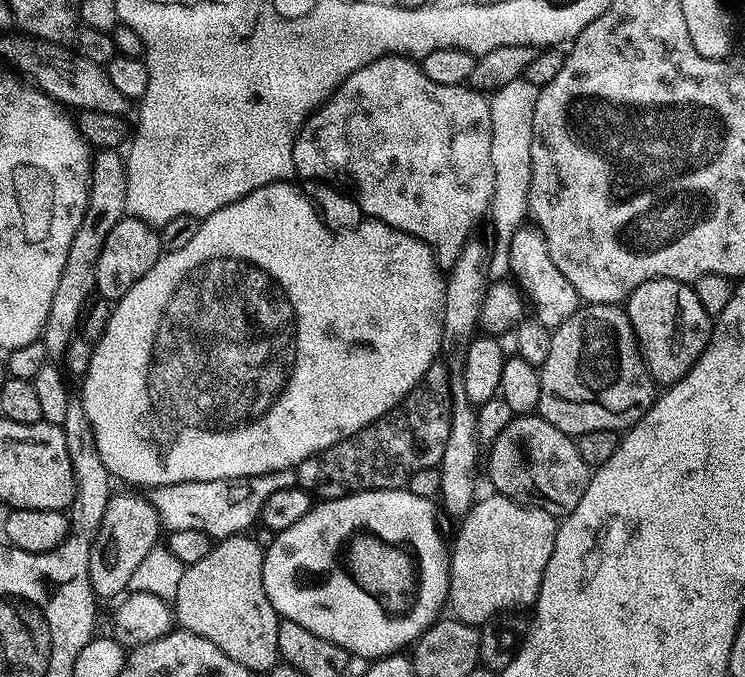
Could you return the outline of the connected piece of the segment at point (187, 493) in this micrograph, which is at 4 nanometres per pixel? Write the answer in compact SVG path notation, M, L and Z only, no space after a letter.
M283 468L277 472L243 476L233 480L163 484L151 489L150 501L161 525L168 532L201 528L207 536L223 538L247 533L260 520L260 512L264 509L270 494L278 494L278 490L294 487L297 487L295 471Z

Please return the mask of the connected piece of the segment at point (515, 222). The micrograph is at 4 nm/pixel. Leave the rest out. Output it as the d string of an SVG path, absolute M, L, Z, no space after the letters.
M508 120L508 124L496 124L496 140L490 138L490 162L494 164L494 194L490 205L492 232L496 241L490 244L488 274L493 281L509 275L510 242L525 223L528 213L528 190L530 188L530 146L532 135L528 133L528 120Z

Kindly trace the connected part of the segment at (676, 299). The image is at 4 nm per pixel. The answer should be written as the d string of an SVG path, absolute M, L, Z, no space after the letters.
M658 278L642 282L642 286L628 296L626 311L648 372L660 386L679 382L692 369L712 337L713 317L702 308L693 285L683 280Z

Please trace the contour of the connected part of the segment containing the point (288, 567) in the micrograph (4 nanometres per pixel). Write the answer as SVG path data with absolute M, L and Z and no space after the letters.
M375 488L369 492L355 492L349 496L343 496L337 500L321 500L313 503L294 526L276 533L274 546L264 549L264 569L262 578L266 586L266 594L274 605L277 613L283 619L298 622L298 626L306 626L310 634L318 634L318 638L326 638L326 642L334 642L342 646L353 657L368 656L367 658L379 658L399 653L407 649L420 639L420 635L435 624L440 612L445 611L448 599L448 561L450 548L444 544L444 536L440 533L440 524L436 521L436 508L432 500L418 498L418 494L409 492L404 488Z

